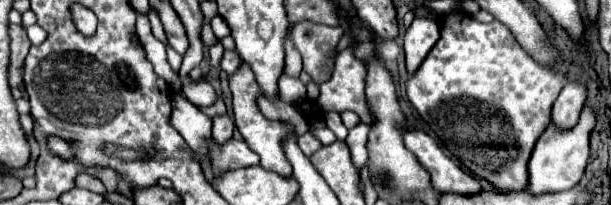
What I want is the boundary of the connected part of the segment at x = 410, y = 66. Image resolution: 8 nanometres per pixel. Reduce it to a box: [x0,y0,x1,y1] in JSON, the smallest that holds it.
[405,18,439,74]

